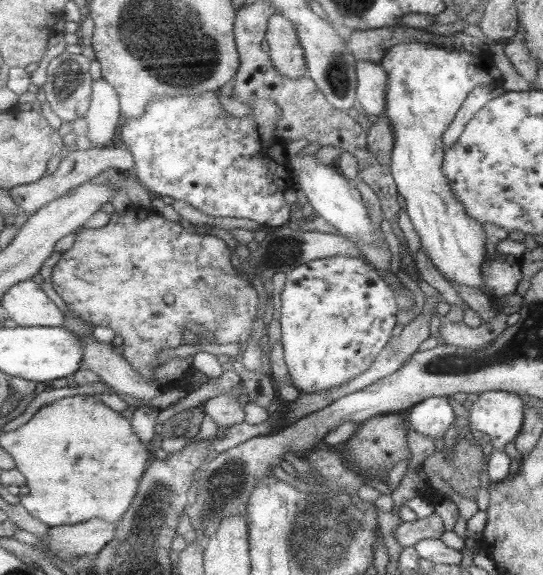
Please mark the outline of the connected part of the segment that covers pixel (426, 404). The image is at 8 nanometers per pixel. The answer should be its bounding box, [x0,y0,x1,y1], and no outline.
[409,397,455,437]

